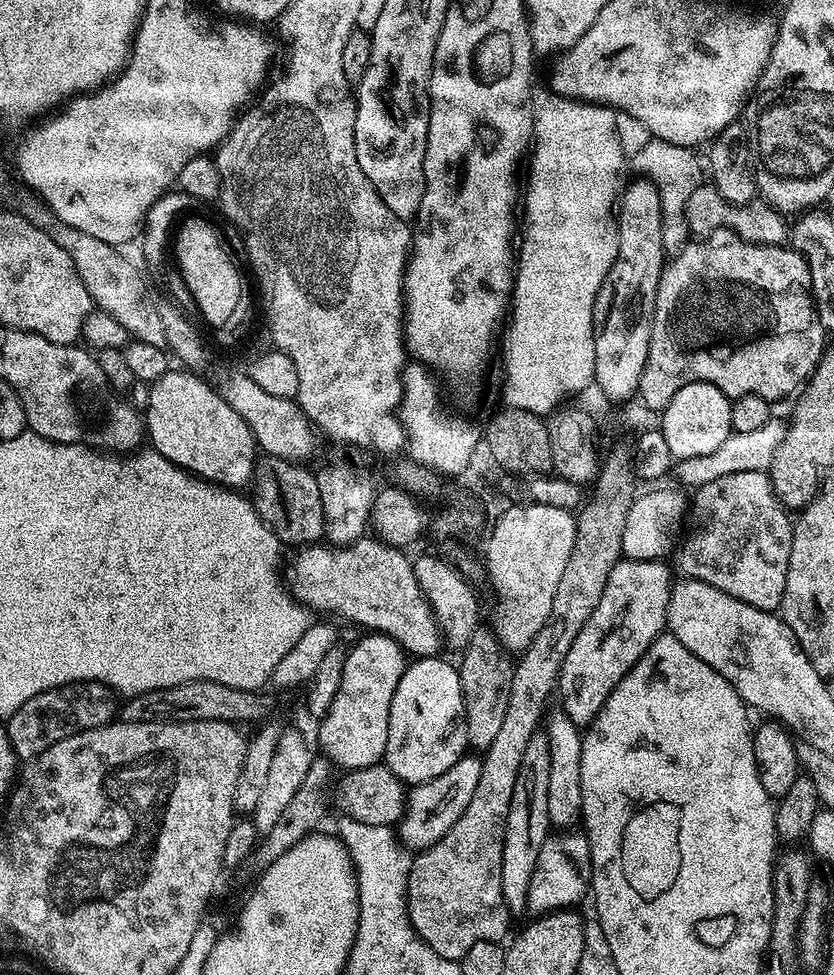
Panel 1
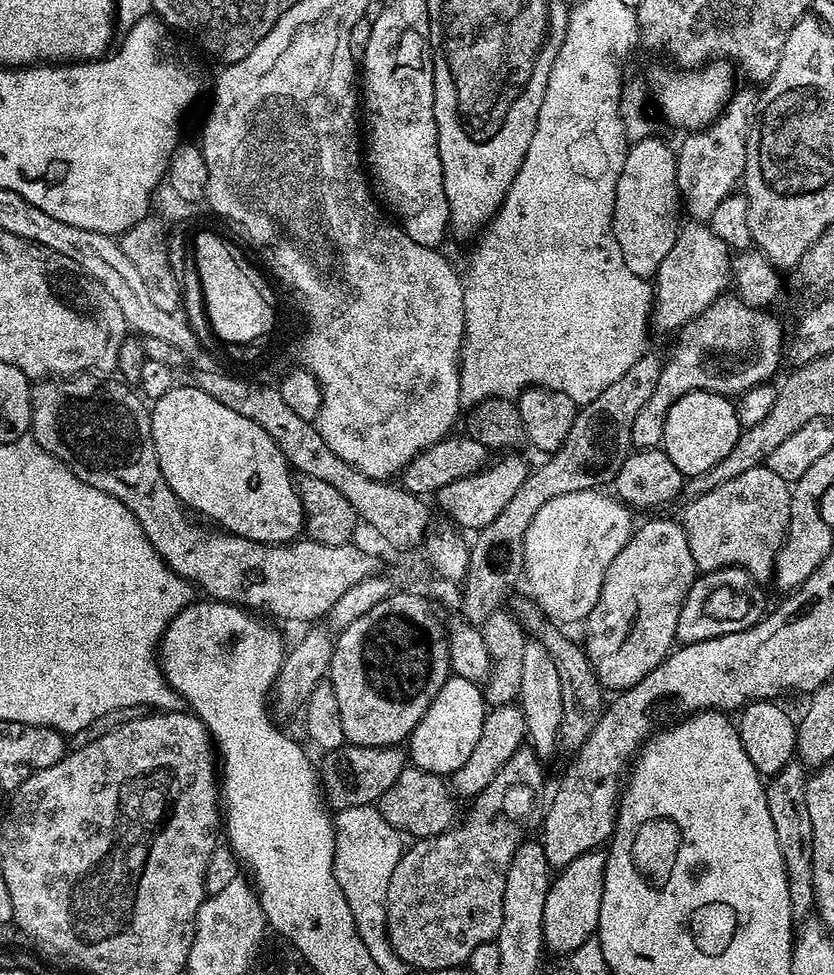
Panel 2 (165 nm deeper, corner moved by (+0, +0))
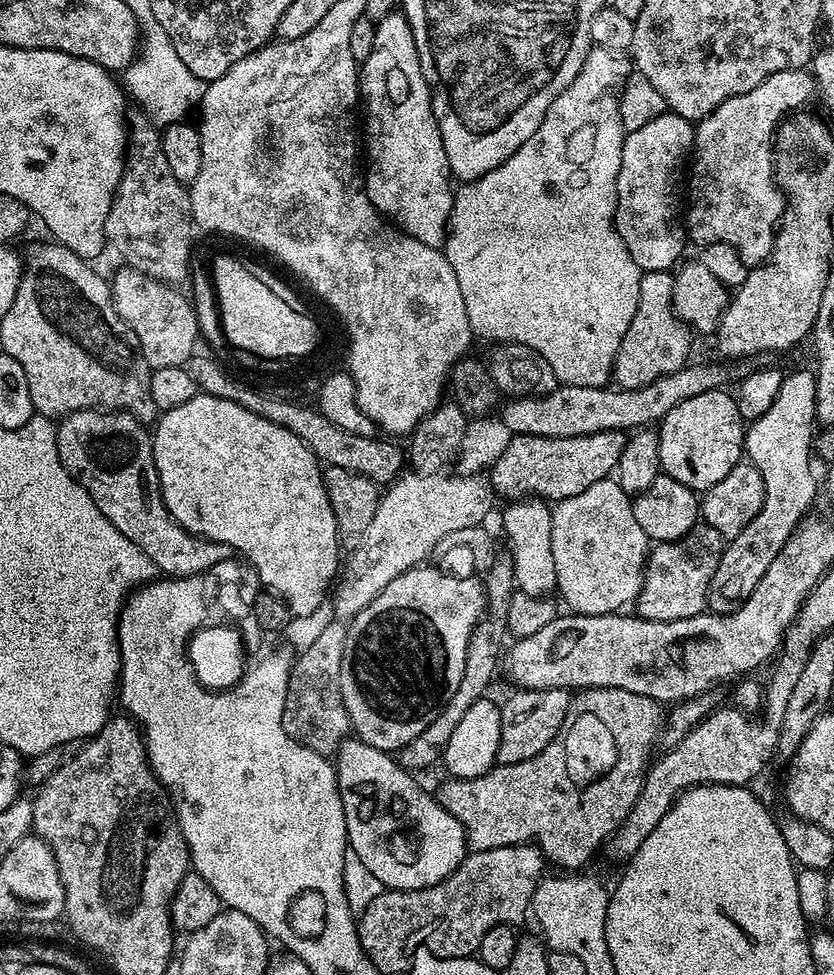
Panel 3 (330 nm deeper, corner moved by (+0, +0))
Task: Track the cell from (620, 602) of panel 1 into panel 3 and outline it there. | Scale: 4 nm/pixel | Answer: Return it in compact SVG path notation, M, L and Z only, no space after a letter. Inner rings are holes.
M700 522L680 540L657 543L644 565L644 584L634 601L644 620L681 620L701 615L708 608L708 589L724 554L726 538L714 526Z

